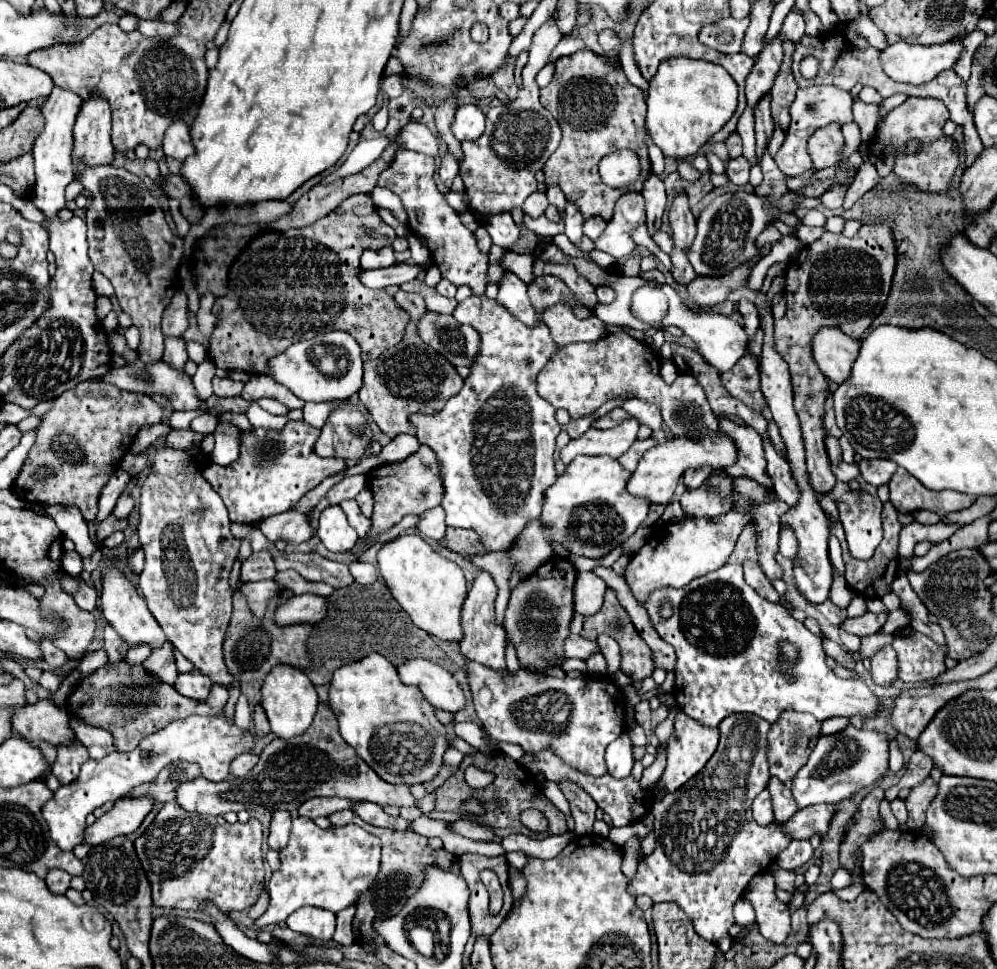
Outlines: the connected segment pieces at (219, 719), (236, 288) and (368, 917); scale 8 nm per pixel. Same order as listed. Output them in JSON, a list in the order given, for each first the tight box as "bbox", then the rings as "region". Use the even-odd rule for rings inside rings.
[{"bbox":[42,716,252,850],"region":[[[190,716],[166,726],[166,730],[160,730],[158,734],[150,734],[132,752],[112,752],[102,760],[86,760],[78,778],[68,786],[60,786],[54,798],[48,800],[42,808],[44,820],[50,826],[50,836],[58,848],[72,850],[84,842],[88,814],[106,802],[116,802],[118,798],[128,796],[136,786],[156,778],[164,766],[178,760],[196,762],[200,764],[204,778],[220,782],[230,776],[230,762],[238,754],[252,752],[252,748],[252,734],[242,734],[236,724],[226,720],[226,716]]]},{"bbox":[210,194,410,374],"region":[[[356,194],[346,198],[326,218],[302,230],[270,232],[254,238],[230,268],[228,294],[214,302],[212,312],[218,316],[218,322],[210,339],[210,359],[216,367],[226,371],[242,370],[248,374],[266,374],[270,358],[282,354],[288,346],[300,340],[312,340],[314,336],[332,330],[344,330],[352,334],[362,348],[364,360],[378,358],[384,350],[396,346],[402,340],[410,316],[384,290],[372,290],[360,282],[360,256],[364,248],[380,250],[384,246],[390,246],[394,238],[396,232],[382,222],[368,194]],[[362,226],[376,228],[376,238],[366,238]],[[248,308],[250,318],[258,318],[258,328],[252,326],[252,322],[248,320]]]},{"bbox":[328,810,460,938],"region":[[[342,810],[338,814],[328,816],[330,822],[334,826],[346,826],[346,824],[358,824],[364,830],[368,830],[370,834],[376,834],[382,840],[382,862],[380,862],[380,872],[378,878],[374,882],[374,886],[370,886],[356,902],[356,916],[354,916],[354,932],[370,938],[370,932],[374,932],[372,922],[376,918],[388,918],[394,916],[396,912],[400,912],[400,908],[406,904],[408,898],[412,898],[418,888],[424,882],[424,870],[426,866],[438,866],[442,870],[452,870],[454,874],[460,874],[460,866],[458,866],[458,858],[446,850],[434,850],[430,848],[428,840],[424,836],[418,836],[414,832],[396,832],[396,830],[384,830],[384,828],[374,828],[370,824],[366,824],[356,812],[350,810]]]}]

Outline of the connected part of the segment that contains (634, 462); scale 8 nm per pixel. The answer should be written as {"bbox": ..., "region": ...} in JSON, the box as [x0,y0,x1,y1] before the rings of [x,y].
{"bbox":[618,436,658,472],"region":[[[650,436],[650,438],[646,438],[646,440],[636,440],[636,442],[630,446],[630,450],[618,458],[618,462],[620,462],[626,470],[634,472],[636,466],[638,466],[638,462],[640,462],[640,458],[642,458],[642,454],[644,454],[648,448],[656,446],[656,444],[658,444],[658,440],[656,440],[654,436]]]}

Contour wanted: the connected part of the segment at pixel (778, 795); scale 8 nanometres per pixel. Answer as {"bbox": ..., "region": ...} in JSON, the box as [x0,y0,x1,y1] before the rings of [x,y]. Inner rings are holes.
{"bbox":[768,778,796,822],"region":[[[774,778],[768,784],[768,790],[772,794],[772,806],[774,806],[774,816],[778,822],[786,822],[794,816],[796,802],[792,798],[792,792],[782,784],[782,782],[774,782]]]}

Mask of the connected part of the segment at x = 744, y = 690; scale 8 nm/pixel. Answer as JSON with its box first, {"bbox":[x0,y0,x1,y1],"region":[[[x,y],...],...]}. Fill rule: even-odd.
{"bbox":[642,562,882,726],"region":[[[728,562],[726,566],[722,566],[722,570],[714,570],[706,576],[700,576],[688,586],[678,590],[676,588],[654,590],[642,606],[648,610],[650,622],[656,628],[658,636],[676,648],[678,664],[676,664],[674,696],[680,710],[706,726],[718,726],[730,714],[754,714],[772,724],[778,720],[778,714],[782,710],[810,712],[818,720],[828,720],[834,716],[842,716],[842,718],[860,716],[862,720],[866,720],[882,710],[880,700],[864,682],[842,680],[826,666],[826,654],[822,650],[822,640],[818,636],[814,636],[800,620],[790,616],[782,608],[782,604],[772,604],[760,598],[744,582],[740,564]],[[664,598],[670,598],[670,602],[674,604],[674,614],[668,620],[662,620],[658,612],[660,602]],[[778,640],[788,640],[796,644],[800,650],[800,660],[794,666],[794,674],[796,674],[794,682],[788,680],[780,668]]]}

